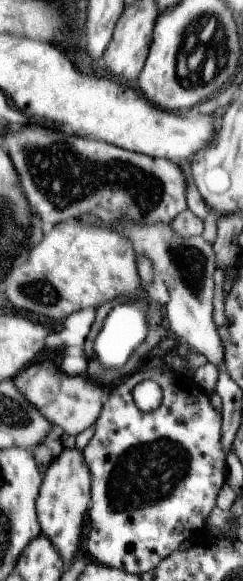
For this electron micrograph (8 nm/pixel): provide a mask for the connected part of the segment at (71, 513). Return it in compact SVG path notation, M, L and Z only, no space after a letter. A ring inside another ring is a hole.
M64 448L46 466L36 498L36 515L43 533L57 549L64 563L73 562L85 512L90 505L90 476L82 451Z

